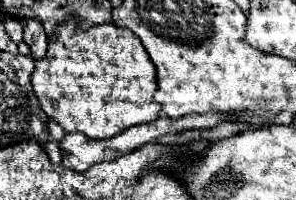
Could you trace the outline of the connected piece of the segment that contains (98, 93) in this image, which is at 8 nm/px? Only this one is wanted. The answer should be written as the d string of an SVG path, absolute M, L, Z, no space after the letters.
M66 17L54 35L48 39L46 57L34 61L32 87L40 101L42 111L58 121L64 131L78 131L90 139L106 139L122 133L124 129L140 123L150 123L158 117L160 105L154 101L156 93L156 69L150 61L142 41L130 33L126 27L116 27L114 23L92 25L90 29L82 29L76 17Z

